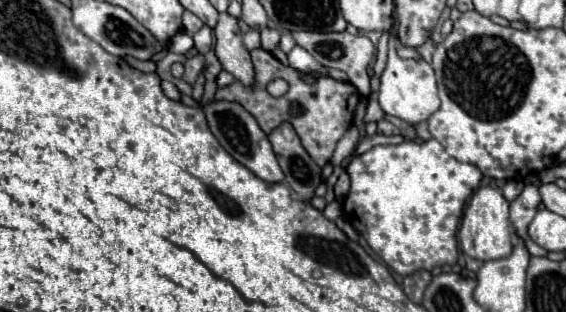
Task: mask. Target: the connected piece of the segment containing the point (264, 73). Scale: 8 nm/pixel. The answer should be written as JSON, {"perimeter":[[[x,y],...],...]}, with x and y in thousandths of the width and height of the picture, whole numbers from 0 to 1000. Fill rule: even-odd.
{"perimeter":[[[445,157],[445,202],[452,228],[452,272],[449,279],[428,279],[420,260],[413,260],[403,279],[392,279],[382,292],[382,324],[417,324],[424,330],[463,407],[466,426],[477,426],[488,413],[498,388],[512,388],[516,407],[523,413],[537,478],[544,497],[558,516],[558,529],[572,535],[601,439],[618,413],[629,337],[636,330],[636,298],[618,260],[601,260],[580,240],[562,240],[555,247],[555,266],[541,266],[534,253],[534,234],[527,221],[516,221],[509,208],[498,208],[477,163],[466,157]],[[484,253],[505,253],[512,266],[512,285],[498,311],[481,311],[470,292],[470,272]]]}

